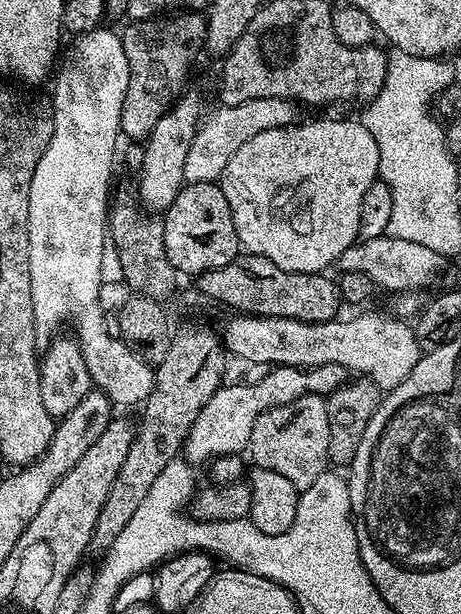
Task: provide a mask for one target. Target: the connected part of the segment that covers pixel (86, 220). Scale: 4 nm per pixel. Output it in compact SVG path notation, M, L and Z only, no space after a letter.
M98 27L87 28L71 40L74 42L70 50L67 53L65 50L57 66L52 92L52 139L44 155L40 155L40 163L36 163L36 172L32 174L32 187L28 187L28 275L32 275L34 334L39 346L45 347L50 344L57 325L64 324L66 320L74 321L78 328L76 340L82 348L93 388L101 391L115 406L141 406L154 390L154 369L132 352L121 337L108 333L103 317L104 307L98 302L98 292L104 289L100 259L108 244L108 206L112 201L110 172L114 169L114 148L120 138L124 91L128 91L128 55L117 32L94 28Z

